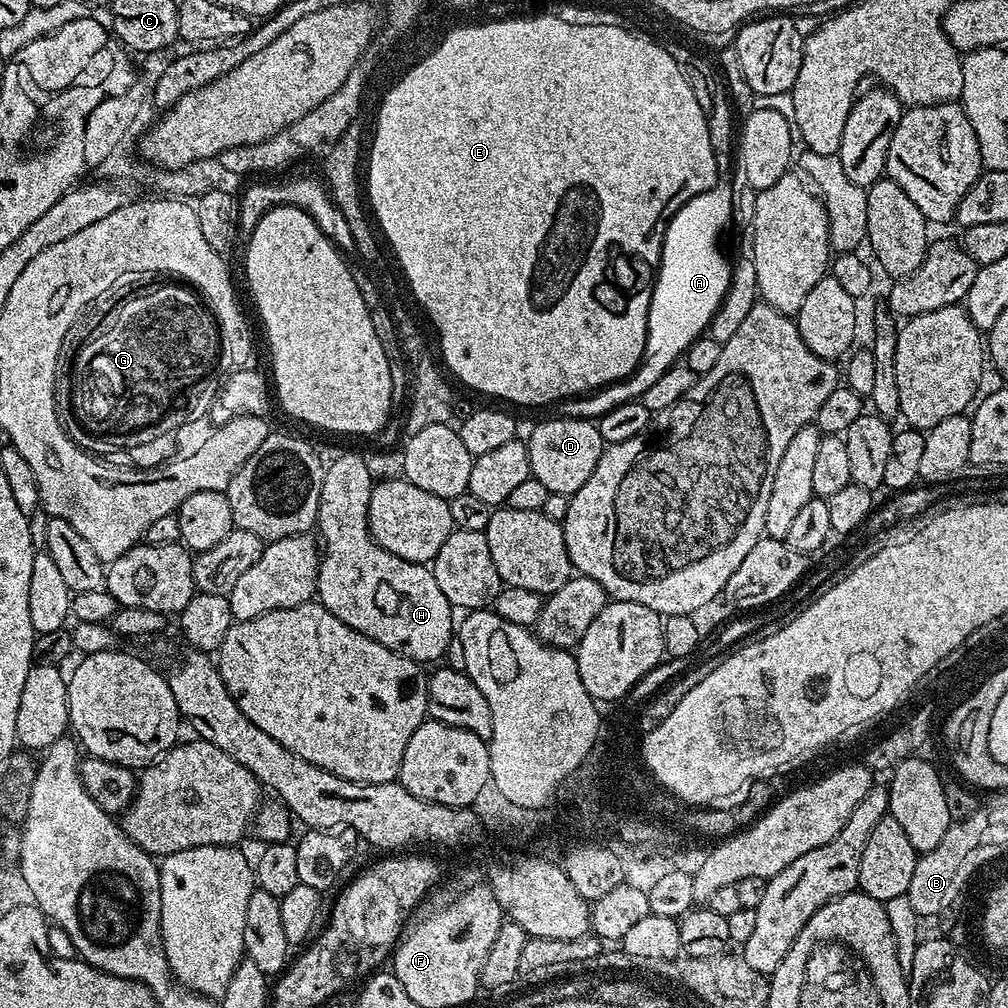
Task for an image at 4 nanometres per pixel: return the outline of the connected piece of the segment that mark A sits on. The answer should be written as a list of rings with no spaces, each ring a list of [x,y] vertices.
[[[720,186],[690,198],[690,202],[686,202],[675,212],[672,221],[668,223],[668,229],[664,232],[664,252],[660,255],[656,286],[652,289],[652,305],[648,311],[648,341],[644,347],[644,359],[640,361],[631,376],[593,391],[583,398],[569,399],[563,405],[563,407],[565,406],[563,412],[565,417],[599,418],[610,410],[614,410],[614,406],[643,397],[644,391],[650,386],[654,386],[654,382],[658,382],[658,378],[662,378],[664,371],[677,363],[687,353],[689,346],[711,325],[712,316],[719,304],[723,302],[728,289],[730,260],[720,253],[720,235],[723,234],[724,227],[732,220],[733,207],[733,189]]]

